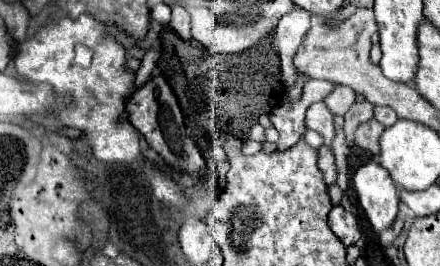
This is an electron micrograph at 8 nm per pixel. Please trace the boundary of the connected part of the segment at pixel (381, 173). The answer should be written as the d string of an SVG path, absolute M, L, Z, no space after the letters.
M367 162L355 170L353 186L373 230L379 234L381 230L391 228L397 216L399 194L387 170L377 162Z

